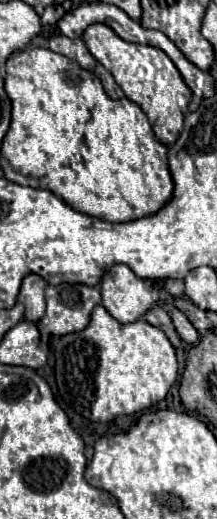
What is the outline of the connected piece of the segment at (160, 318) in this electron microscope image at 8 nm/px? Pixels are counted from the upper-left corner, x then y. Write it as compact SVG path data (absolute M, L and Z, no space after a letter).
M154 307L154 309L150 309L142 319L148 321L150 325L162 329L162 331L166 333L166 337L170 339L170 343L172 343L176 349L182 345L178 333L176 333L176 329L174 329L174 325L172 325L172 321L170 321L170 315L168 315L162 307Z

